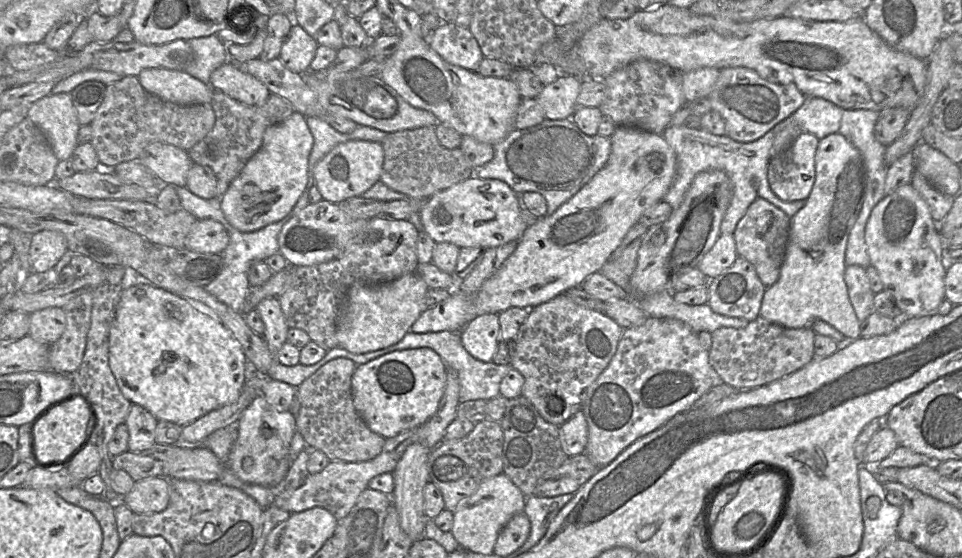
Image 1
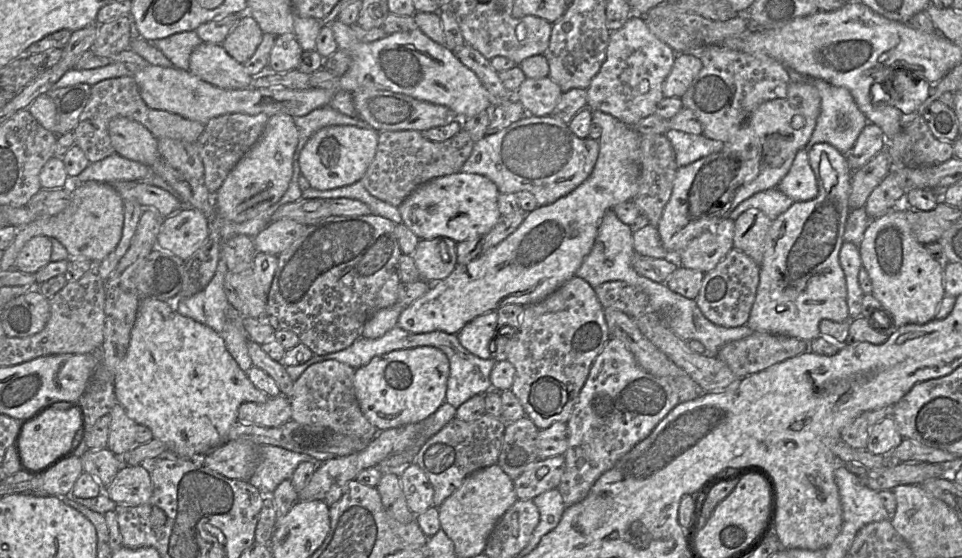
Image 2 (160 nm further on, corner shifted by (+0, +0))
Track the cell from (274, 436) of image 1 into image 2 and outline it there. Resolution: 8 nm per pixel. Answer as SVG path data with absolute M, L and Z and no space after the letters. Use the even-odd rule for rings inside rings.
M145 298L139 303L136 319L131 330L127 353L118 365L114 375L114 388L118 404L122 405L130 419L138 425L147 426L151 430L153 438L163 442L167 446L168 451L173 455L188 459L201 459L227 442L228 432L232 425L238 420L238 408L242 403L265 403L270 398L265 392L256 388L246 376L246 373L241 370L238 363L228 352L224 339L219 333L205 324L179 314L170 302L156 298Z

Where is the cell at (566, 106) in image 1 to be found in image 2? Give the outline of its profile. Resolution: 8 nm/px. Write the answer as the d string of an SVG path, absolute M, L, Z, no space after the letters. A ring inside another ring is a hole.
M548 76L541 79L526 78L515 93L527 114L550 116L562 94L561 88Z

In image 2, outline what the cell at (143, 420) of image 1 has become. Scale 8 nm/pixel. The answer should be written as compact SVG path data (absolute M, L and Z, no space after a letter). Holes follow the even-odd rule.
M116 404L110 411L107 448L116 456L121 456L135 445L137 423L130 419L121 404Z

